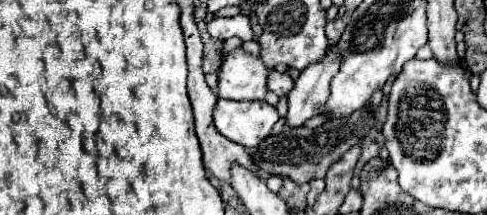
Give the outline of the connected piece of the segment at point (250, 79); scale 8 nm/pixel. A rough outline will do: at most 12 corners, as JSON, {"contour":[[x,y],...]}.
{"contour":[[232,50],[218,72],[218,98],[264,100],[268,70]]}

